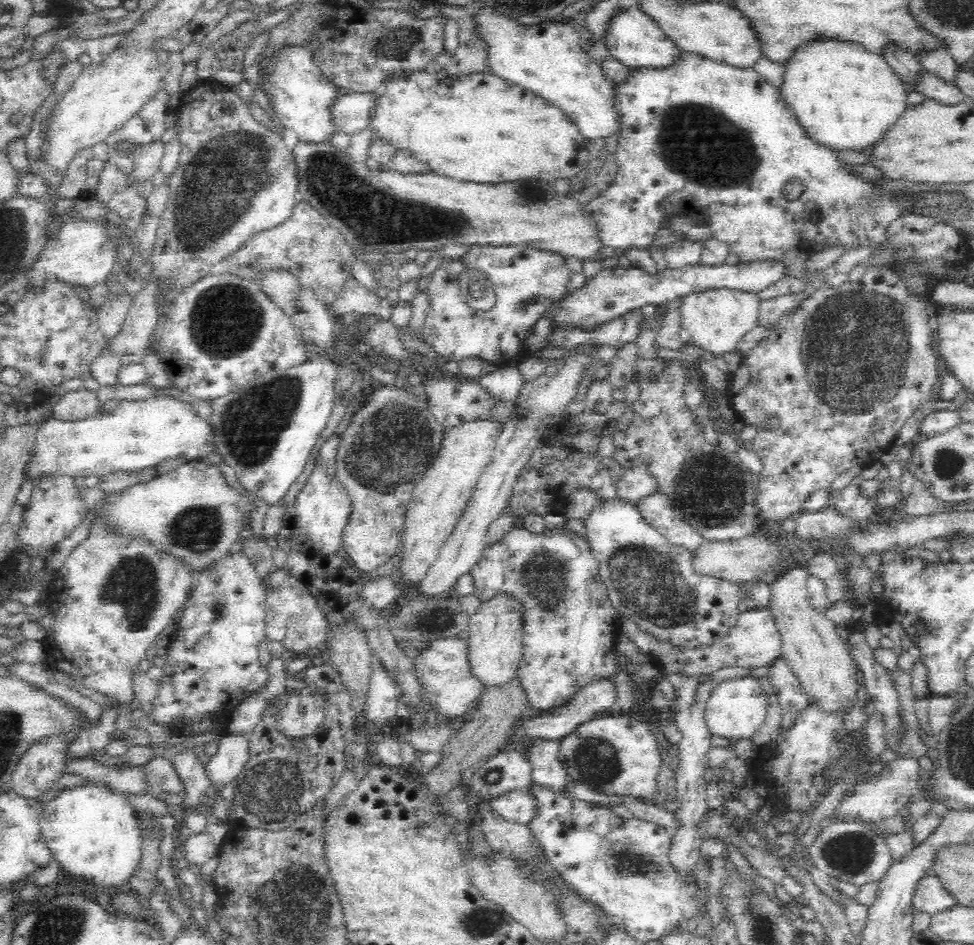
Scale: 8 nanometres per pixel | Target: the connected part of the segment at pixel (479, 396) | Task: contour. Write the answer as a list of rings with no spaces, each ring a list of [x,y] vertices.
[[[442,377],[441,380],[426,378],[421,381],[421,384],[424,384],[428,408],[432,411],[435,419],[446,428],[470,421],[496,421],[500,423],[500,428],[503,428],[503,424],[519,411],[519,406],[515,402],[507,404],[504,400],[492,396],[479,382],[469,382],[469,380],[458,382],[454,378]]]

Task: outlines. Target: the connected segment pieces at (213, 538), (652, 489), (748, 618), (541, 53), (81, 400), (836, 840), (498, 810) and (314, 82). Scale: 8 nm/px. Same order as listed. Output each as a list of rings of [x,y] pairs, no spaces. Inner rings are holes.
[[[203,460],[186,461],[174,470],[168,471],[161,476],[157,476],[152,481],[136,484],[126,488],[120,493],[108,494],[100,504],[99,514],[96,518],[106,519],[110,525],[118,527],[118,531],[124,536],[134,538],[143,536],[150,541],[158,551],[170,553],[170,555],[184,561],[191,570],[198,572],[208,569],[213,563],[235,549],[240,533],[244,532],[250,525],[250,514],[256,511],[256,506],[252,504],[254,498],[236,492],[232,486],[224,479],[218,465],[207,465]]]
[[[642,465],[625,468],[616,487],[618,487],[617,499],[633,505],[640,504],[640,500],[659,491],[655,479],[649,476],[646,467]]]
[[[751,606],[739,615],[737,624],[734,624],[734,628],[730,628],[726,638],[705,647],[686,650],[674,649],[668,643],[658,643],[656,639],[640,630],[636,624],[622,614],[619,616],[618,630],[632,640],[642,654],[648,654],[652,660],[662,666],[666,670],[665,675],[680,674],[685,677],[698,677],[702,674],[712,675],[713,672],[730,666],[747,669],[760,668],[760,666],[769,667],[781,656],[782,640],[771,609],[768,606],[762,608]]]
[[[494,9],[484,10],[475,16],[476,25],[488,45],[488,71],[508,83],[516,84],[532,91],[554,106],[561,108],[569,119],[579,128],[582,136],[588,140],[606,140],[612,134],[620,133],[621,114],[617,106],[618,83],[602,71],[594,60],[580,46],[579,33],[572,24],[543,22],[538,25],[521,25],[518,21],[495,14]]]
[[[88,389],[68,392],[50,407],[52,416],[63,421],[74,422],[99,414],[97,393]]]
[[[853,821],[831,823],[821,829],[807,851],[808,860],[818,870],[850,884],[862,886],[868,882],[879,882],[895,861],[888,848],[885,836],[875,827]]]
[[[530,788],[516,789],[488,802],[496,815],[526,826],[538,812],[538,801]]]
[[[300,46],[288,48],[286,52],[279,52],[272,57],[268,65],[268,78],[264,85],[259,85],[265,94],[272,96],[272,107],[274,107],[274,114],[277,123],[281,125],[281,129],[290,129],[296,132],[299,141],[312,144],[328,144],[330,143],[331,136],[339,132],[337,126],[333,121],[333,110],[331,108],[337,101],[336,83],[330,81],[328,77],[324,77],[324,73],[320,71],[318,66],[314,65],[312,53]]]

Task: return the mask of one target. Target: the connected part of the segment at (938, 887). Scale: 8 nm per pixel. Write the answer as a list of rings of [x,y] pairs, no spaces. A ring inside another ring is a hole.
[[[935,874],[924,877],[918,883],[913,900],[916,911],[923,910],[933,915],[948,910],[956,904],[957,900],[944,888]]]

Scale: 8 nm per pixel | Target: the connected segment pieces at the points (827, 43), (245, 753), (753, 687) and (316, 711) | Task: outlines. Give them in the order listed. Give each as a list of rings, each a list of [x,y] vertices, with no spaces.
[[[823,40],[802,46],[785,68],[784,81],[779,87],[781,97],[793,110],[806,136],[830,149],[871,150],[886,138],[888,128],[909,108],[906,106],[908,90],[883,56],[872,54],[854,42]]]
[[[226,734],[218,741],[218,750],[208,759],[208,777],[212,785],[223,789],[242,773],[249,759],[250,739],[244,734]]]
[[[742,677],[728,679],[717,684],[711,691],[709,699],[704,702],[705,719],[710,734],[728,739],[751,739],[766,718],[768,700],[762,691],[758,679]]]
[[[292,695],[277,706],[280,730],[294,738],[312,734],[324,720],[324,699],[320,695]]]

